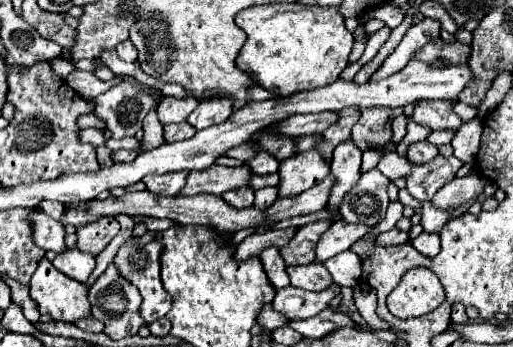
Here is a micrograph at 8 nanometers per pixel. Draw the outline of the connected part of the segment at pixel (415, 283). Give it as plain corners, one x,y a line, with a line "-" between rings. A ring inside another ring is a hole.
415,267
405,273
405,279
391,291
387,299
389,311
399,319
411,319
427,315
445,301
439,279
425,267

